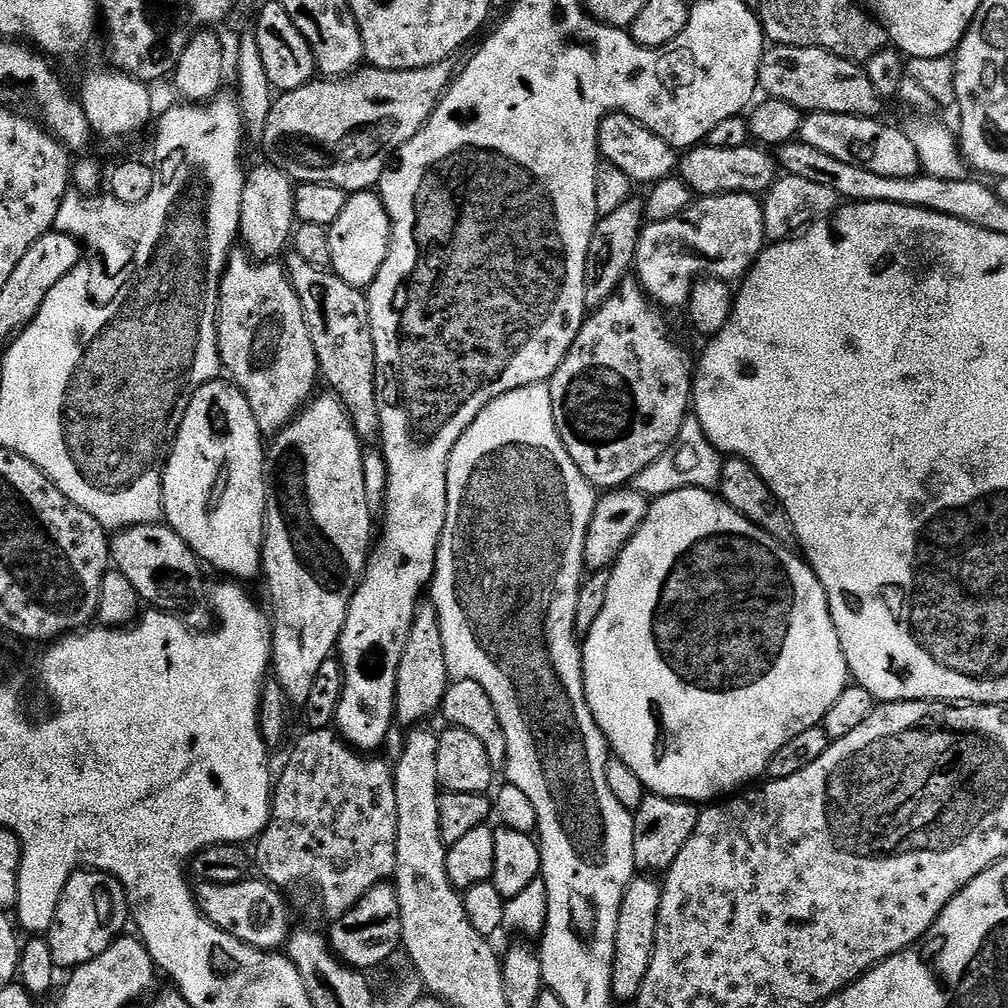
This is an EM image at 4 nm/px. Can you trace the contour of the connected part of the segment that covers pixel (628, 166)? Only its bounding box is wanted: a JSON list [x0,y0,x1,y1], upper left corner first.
[598,111,678,186]

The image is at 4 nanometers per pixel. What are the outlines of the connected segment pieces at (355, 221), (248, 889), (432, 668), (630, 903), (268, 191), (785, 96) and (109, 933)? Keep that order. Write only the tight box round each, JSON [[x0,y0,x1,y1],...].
[[328,191,392,289],[194,878,290,952],[395,602,449,726],[612,878,661,1001],[239,163,298,262],[759,46,882,117],[46,870,130,970]]

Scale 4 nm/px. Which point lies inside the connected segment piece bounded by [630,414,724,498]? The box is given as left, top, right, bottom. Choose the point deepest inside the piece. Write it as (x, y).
(691, 461)

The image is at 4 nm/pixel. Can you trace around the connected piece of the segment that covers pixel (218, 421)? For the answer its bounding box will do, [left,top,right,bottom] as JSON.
[162,378,268,582]

